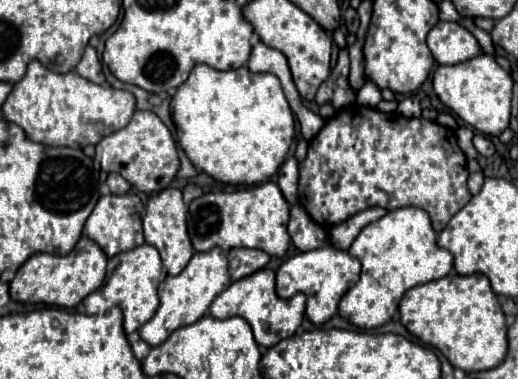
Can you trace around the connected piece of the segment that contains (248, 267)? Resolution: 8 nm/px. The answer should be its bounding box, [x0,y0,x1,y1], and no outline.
[229,247,269,281]

